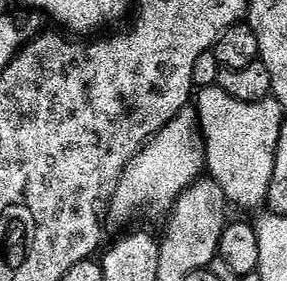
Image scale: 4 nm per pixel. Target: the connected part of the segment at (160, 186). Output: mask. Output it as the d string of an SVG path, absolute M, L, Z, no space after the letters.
M187 106L130 159L122 181L114 191L114 199L110 202L109 219L130 220L137 212L173 206L178 201L178 196L184 194L184 190L188 190L188 186L205 172L206 143L203 142L202 130L198 127L197 111Z

